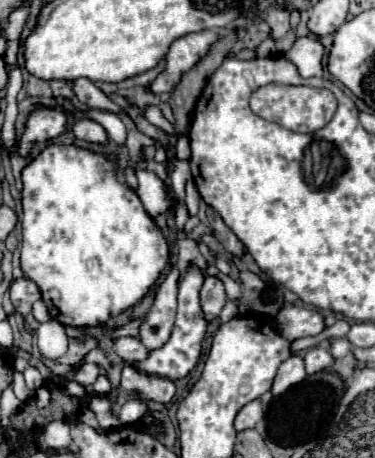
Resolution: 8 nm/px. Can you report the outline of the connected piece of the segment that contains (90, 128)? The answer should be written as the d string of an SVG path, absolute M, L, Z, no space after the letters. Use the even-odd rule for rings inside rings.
M78 121L74 125L74 134L79 141L90 144L104 144L108 140L105 129L96 121Z

